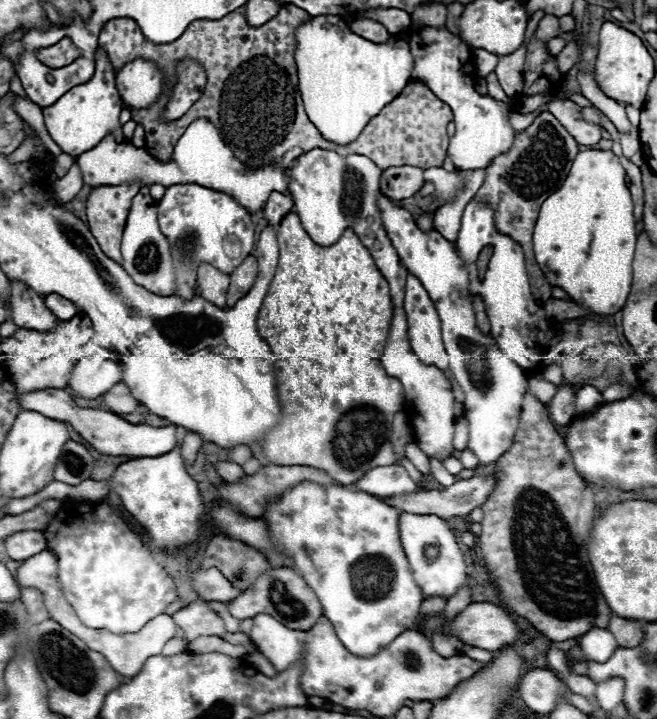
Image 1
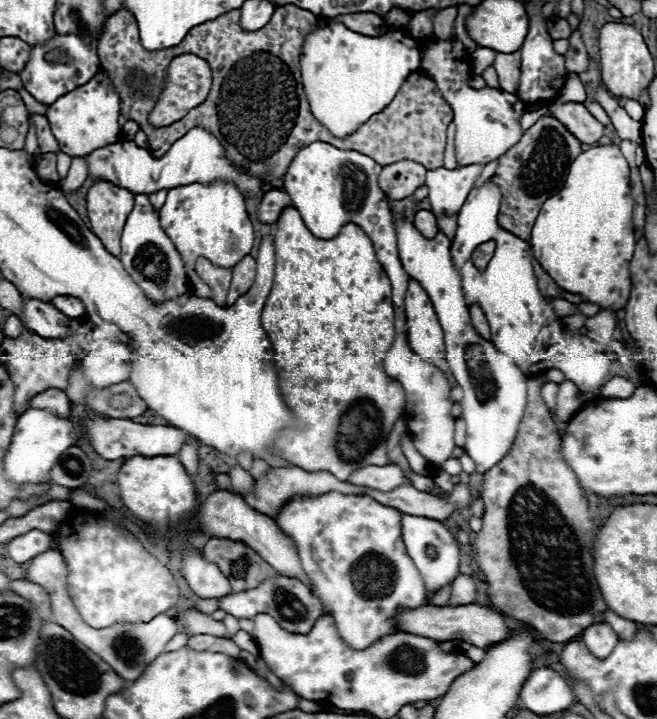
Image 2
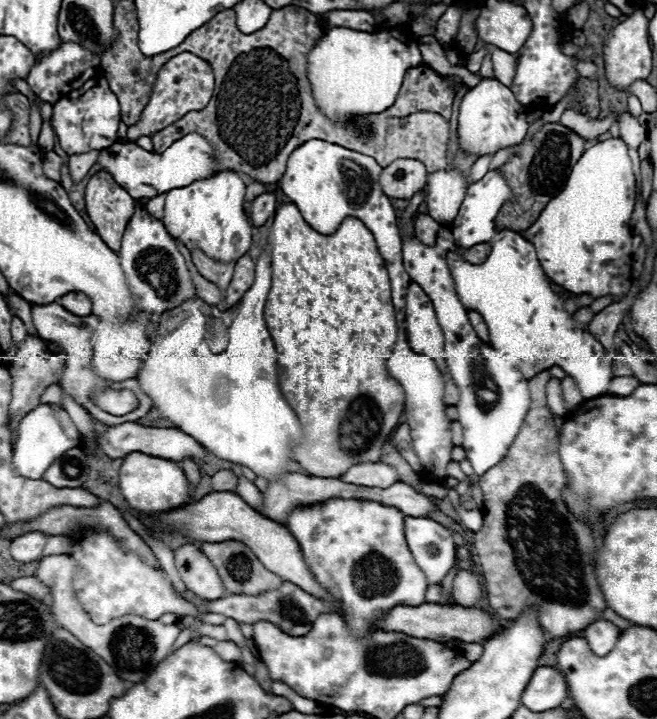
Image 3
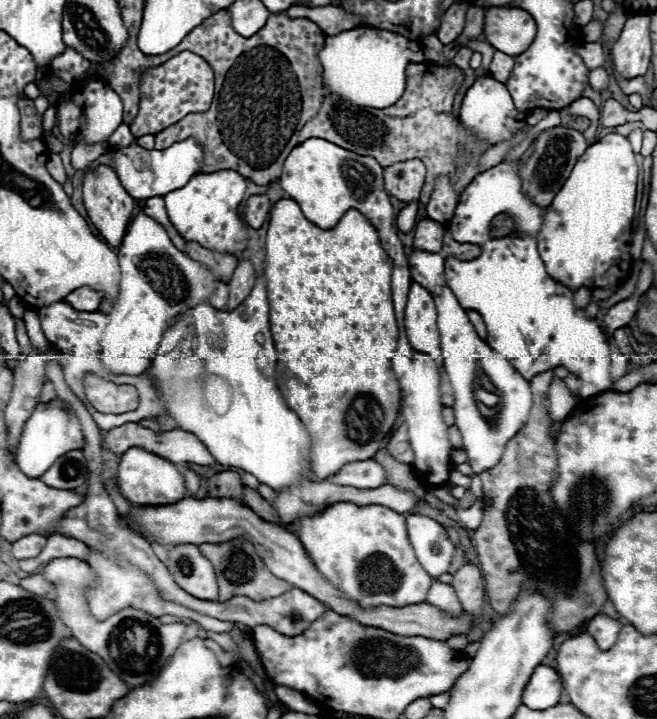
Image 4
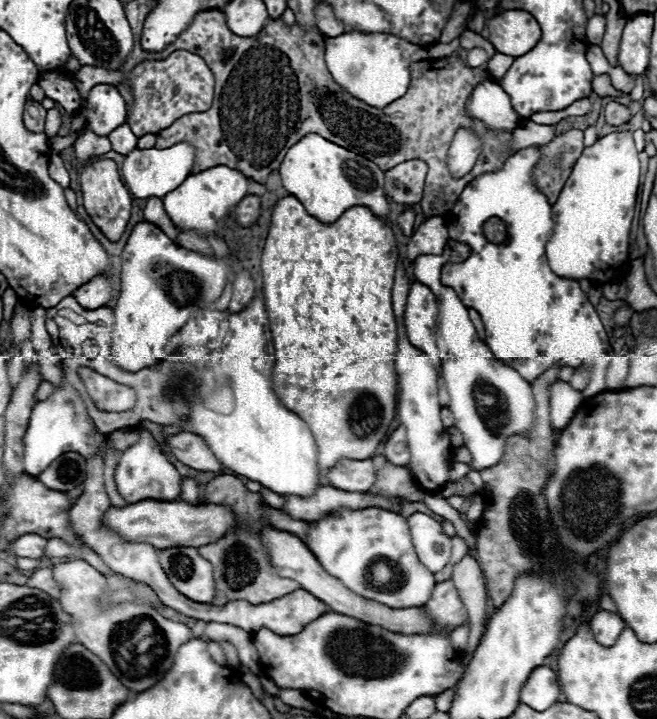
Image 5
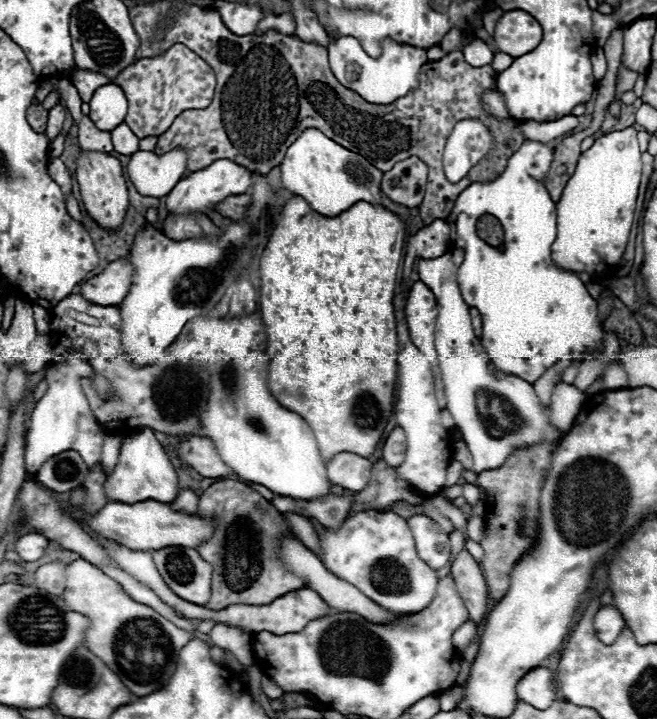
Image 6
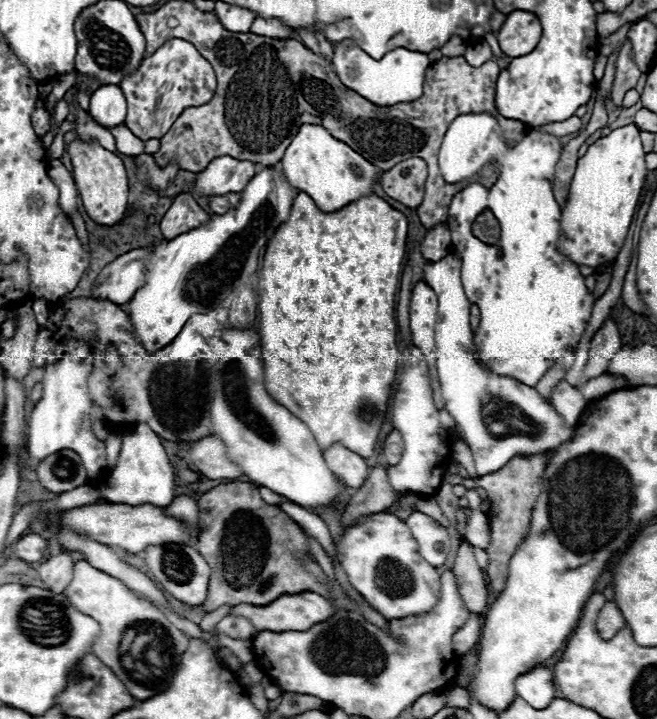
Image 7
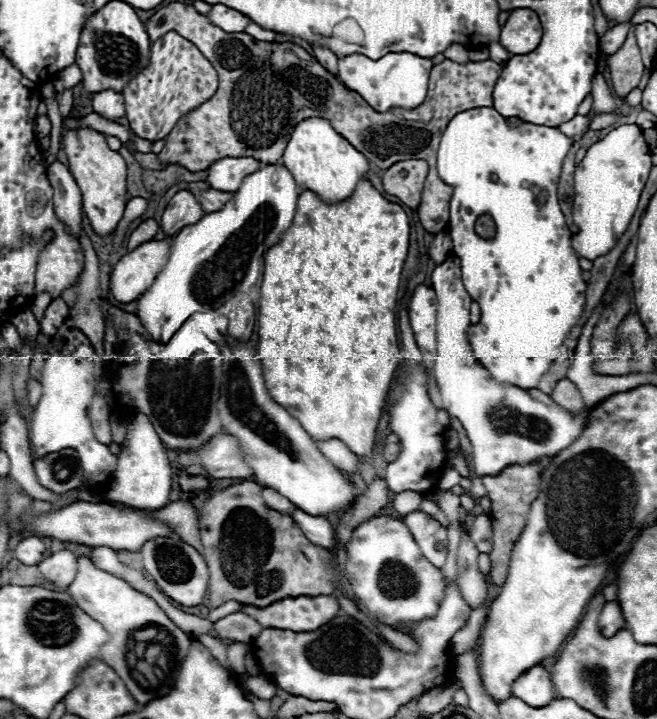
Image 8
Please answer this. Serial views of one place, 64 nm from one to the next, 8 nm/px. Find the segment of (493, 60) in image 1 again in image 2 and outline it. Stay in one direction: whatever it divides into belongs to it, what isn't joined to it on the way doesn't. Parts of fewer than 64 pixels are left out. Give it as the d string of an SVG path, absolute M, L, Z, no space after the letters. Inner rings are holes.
M478 48L476 52L472 52L472 54L470 54L472 74L482 74L482 70L494 62L494 54L496 54L496 52L490 50L490 48Z

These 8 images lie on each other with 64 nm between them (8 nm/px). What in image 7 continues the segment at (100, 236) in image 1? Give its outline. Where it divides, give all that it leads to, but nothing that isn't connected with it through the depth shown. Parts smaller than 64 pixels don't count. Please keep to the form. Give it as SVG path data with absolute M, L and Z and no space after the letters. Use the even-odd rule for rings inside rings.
M76 138L66 148L74 166L72 174L74 174L86 214L100 226L118 224L124 218L124 212L128 208L128 178L126 178L126 168L122 160L114 152L108 152L106 148L102 148L96 140L84 142Z

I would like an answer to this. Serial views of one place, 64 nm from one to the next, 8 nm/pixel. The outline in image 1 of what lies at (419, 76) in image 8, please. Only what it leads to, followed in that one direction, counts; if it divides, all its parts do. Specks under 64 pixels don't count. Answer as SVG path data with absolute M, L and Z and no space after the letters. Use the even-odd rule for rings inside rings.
M316 16L312 22L306 22L296 30L296 66L298 66L298 86L304 100L304 108L312 124L332 142L348 144L360 136L360 130L368 124L372 116L376 116L388 102L392 102L408 84L414 56L410 52L410 44L406 40L398 40L398 34L384 44L370 42L350 30L344 18L336 16Z

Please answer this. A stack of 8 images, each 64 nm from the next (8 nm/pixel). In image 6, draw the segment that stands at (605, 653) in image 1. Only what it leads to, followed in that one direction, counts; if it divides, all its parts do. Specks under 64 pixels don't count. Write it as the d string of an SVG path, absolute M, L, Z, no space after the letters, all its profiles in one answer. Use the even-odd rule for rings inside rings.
M602 606L594 618L596 634L604 644L612 644L616 640L616 636L624 630L624 626L626 626L626 622L614 606Z

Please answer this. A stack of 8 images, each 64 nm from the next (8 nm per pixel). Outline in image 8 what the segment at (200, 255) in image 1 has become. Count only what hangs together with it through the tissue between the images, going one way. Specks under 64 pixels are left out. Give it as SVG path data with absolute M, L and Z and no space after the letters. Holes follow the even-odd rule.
M252 156L222 158L208 168L208 186L220 192L236 192L242 178L256 172L260 166L262 162Z

